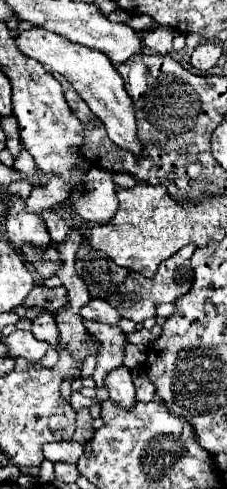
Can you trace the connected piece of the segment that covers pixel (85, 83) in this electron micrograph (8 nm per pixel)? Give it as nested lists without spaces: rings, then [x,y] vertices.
[[[34,28],[34,30],[22,32],[16,38],[16,44],[18,44],[22,54],[38,60],[40,64],[48,64],[54,72],[62,74],[72,84],[72,88],[88,104],[92,114],[104,122],[108,138],[116,146],[130,150],[134,156],[140,156],[144,152],[144,144],[136,136],[134,104],[132,104],[128,92],[124,90],[124,80],[102,52],[74,44],[74,42],[70,42],[70,40],[66,40],[54,32],[48,32],[44,28]]]

